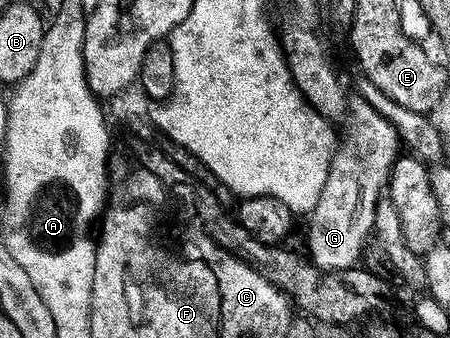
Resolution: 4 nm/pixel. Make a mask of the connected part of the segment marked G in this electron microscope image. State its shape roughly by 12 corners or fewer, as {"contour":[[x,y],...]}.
{"contour":[[347,101],[344,144],[309,215],[323,272],[359,265],[400,157],[395,126]]}

